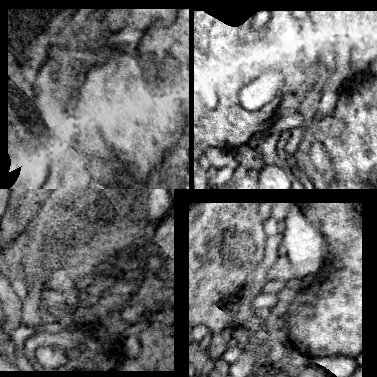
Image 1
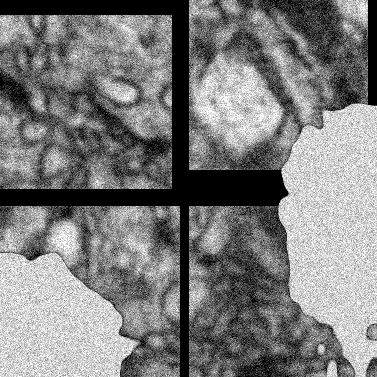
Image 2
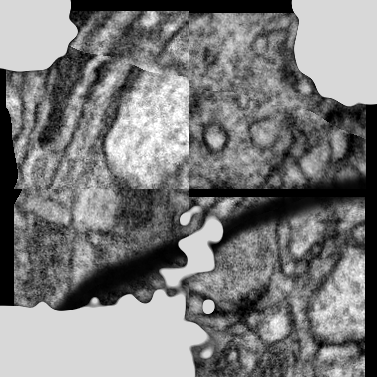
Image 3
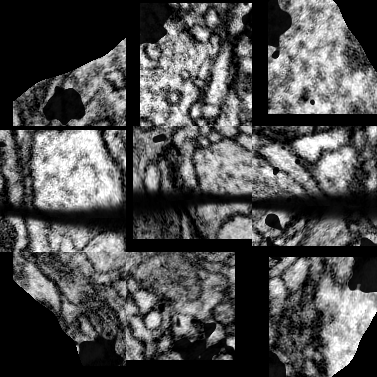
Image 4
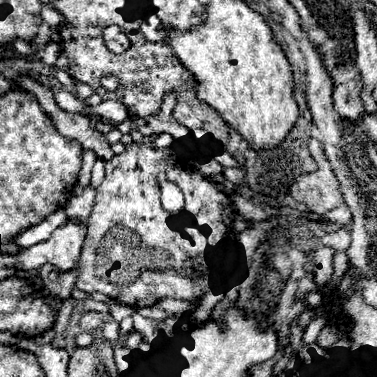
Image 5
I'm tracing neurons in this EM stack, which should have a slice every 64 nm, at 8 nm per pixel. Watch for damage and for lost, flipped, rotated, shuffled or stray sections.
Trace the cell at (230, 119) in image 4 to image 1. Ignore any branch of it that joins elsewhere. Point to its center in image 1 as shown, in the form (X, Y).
(274, 181)

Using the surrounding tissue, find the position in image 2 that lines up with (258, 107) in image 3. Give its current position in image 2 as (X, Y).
(127, 72)

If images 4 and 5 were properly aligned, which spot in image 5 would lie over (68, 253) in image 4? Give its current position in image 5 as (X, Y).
(345, 164)

